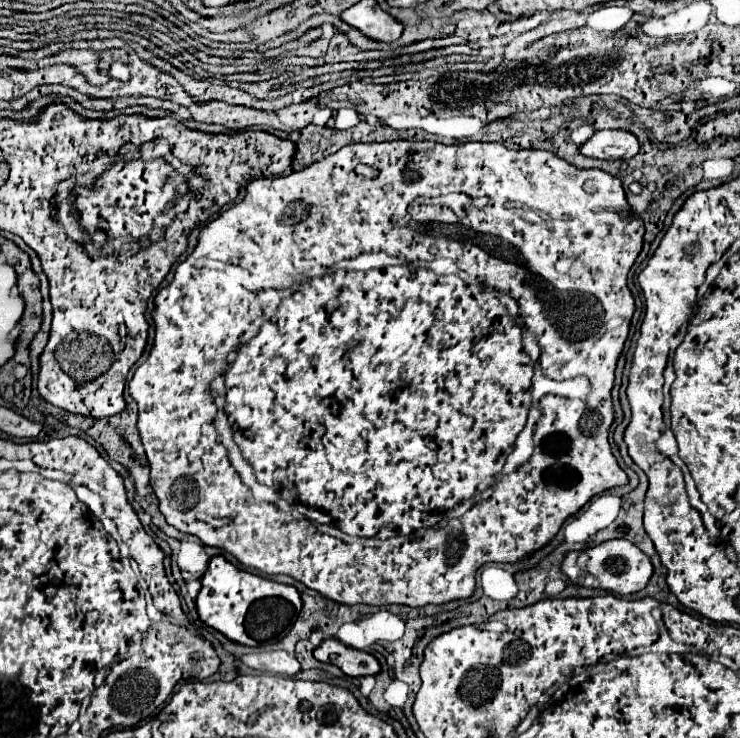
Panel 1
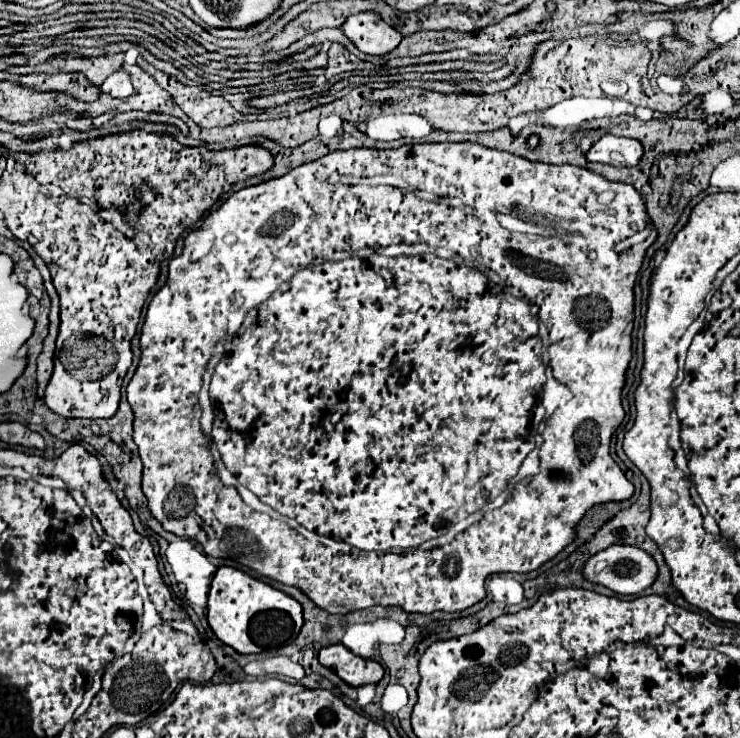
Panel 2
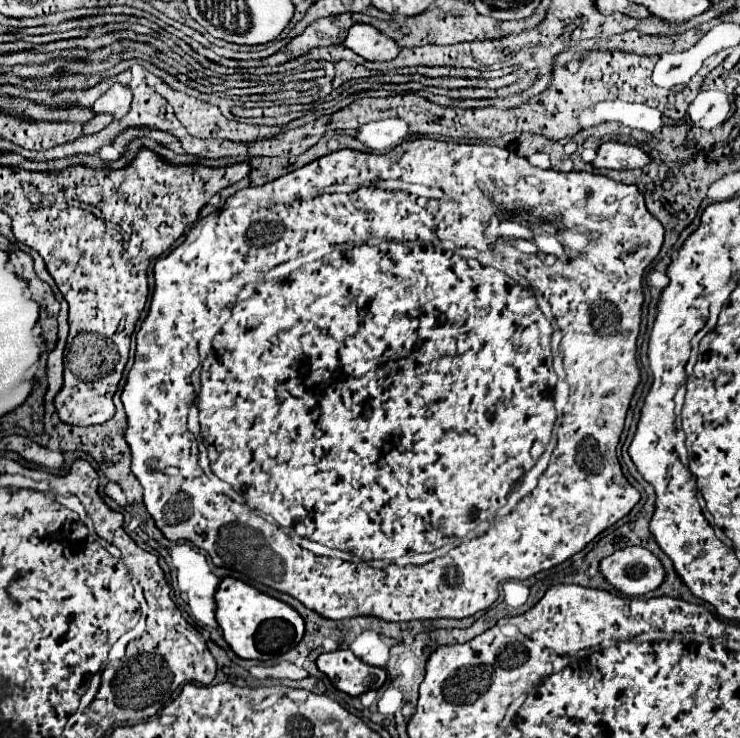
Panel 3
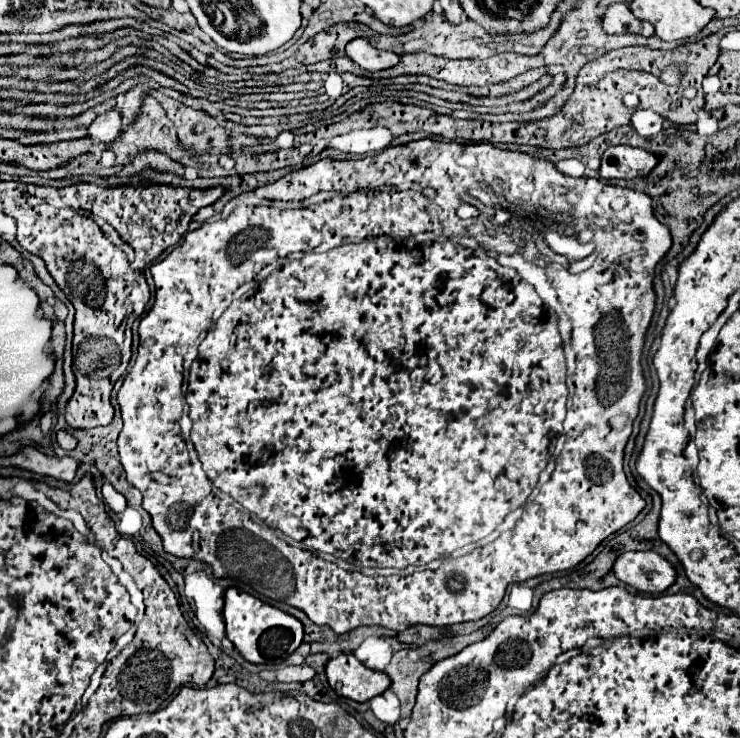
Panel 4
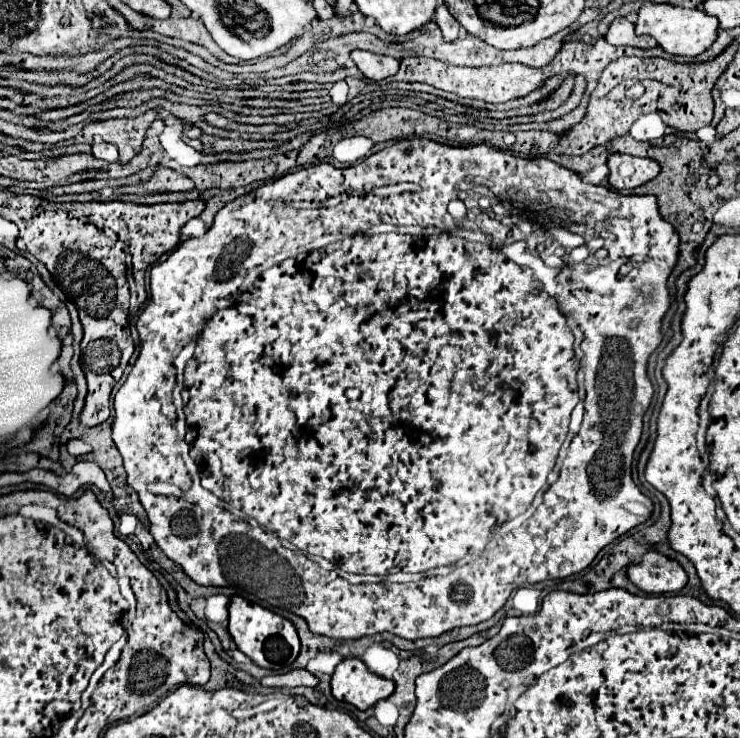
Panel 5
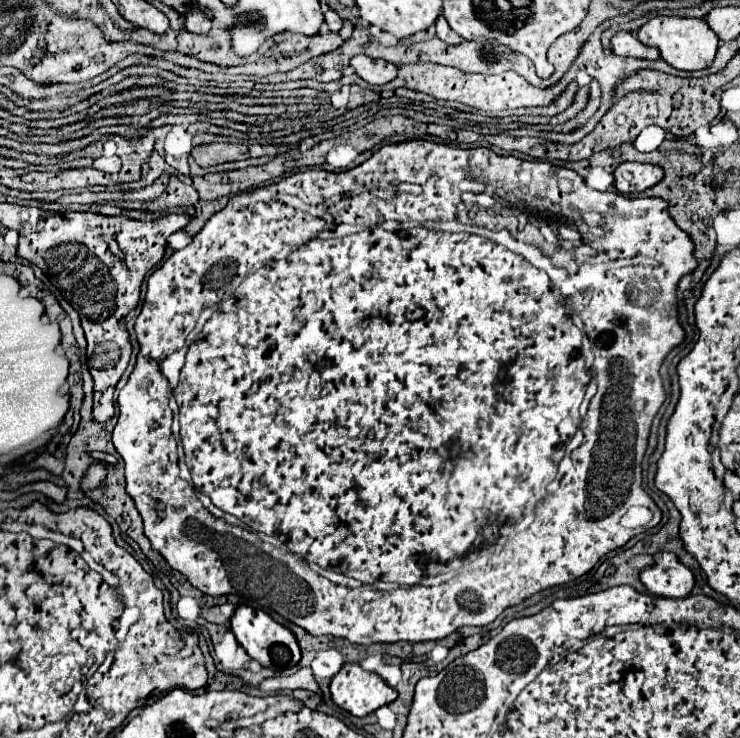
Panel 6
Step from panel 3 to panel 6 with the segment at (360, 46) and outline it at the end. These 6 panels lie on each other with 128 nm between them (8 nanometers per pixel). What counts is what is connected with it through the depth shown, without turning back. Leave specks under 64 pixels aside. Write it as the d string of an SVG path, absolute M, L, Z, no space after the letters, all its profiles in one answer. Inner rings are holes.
M354 56L350 60L350 66L364 82L378 84L378 86L392 82L398 74L398 68L394 64L388 64L386 60L376 60L370 56Z

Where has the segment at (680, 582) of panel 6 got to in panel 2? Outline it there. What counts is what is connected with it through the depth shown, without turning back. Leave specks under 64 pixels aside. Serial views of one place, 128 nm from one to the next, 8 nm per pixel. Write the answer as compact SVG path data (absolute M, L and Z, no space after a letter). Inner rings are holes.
M616 544L616 546L610 546L610 548L598 552L596 556L592 556L584 566L584 576L596 584L610 588L616 594L634 596L634 594L644 592L648 586L652 586L652 582L658 576L658 566L656 566L654 558L650 554L646 554L644 550L640 550L636 546Z

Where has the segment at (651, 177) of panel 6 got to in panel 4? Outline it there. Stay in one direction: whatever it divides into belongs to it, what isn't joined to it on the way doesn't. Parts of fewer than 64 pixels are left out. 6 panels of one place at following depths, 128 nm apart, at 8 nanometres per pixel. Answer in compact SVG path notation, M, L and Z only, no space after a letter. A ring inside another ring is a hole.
M610 146L602 156L600 176L604 180L610 178L634 180L650 174L656 164L658 158L646 150L632 148L632 146Z

